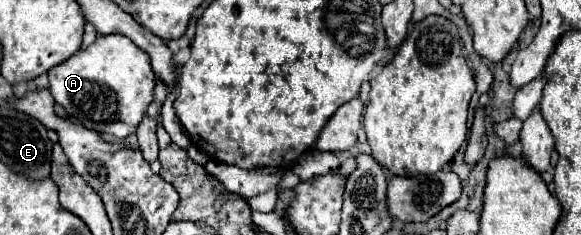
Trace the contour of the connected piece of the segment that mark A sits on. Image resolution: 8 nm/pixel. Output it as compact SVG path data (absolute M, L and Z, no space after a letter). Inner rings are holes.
M109 34L97 36L93 44L77 50L69 60L53 66L49 72L49 92L69 116L85 120L85 128L127 138L137 130L147 106L153 102L155 74L149 56L129 38Z

